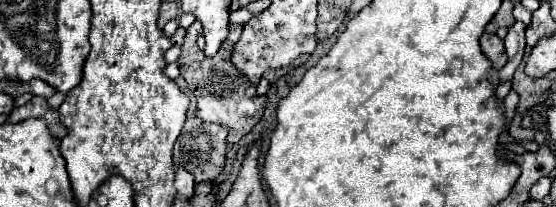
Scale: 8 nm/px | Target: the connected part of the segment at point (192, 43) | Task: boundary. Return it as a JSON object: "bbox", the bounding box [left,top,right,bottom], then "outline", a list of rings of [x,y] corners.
{"bbox":[179,21,265,145],"outline":[[[195,21],[189,29],[187,29],[187,37],[185,43],[181,47],[181,57],[179,57],[179,69],[181,69],[181,77],[187,81],[187,89],[195,95],[197,99],[197,111],[195,115],[203,121],[209,123],[219,123],[219,125],[227,125],[229,129],[233,129],[227,137],[227,141],[233,145],[237,143],[241,137],[245,137],[263,117],[263,109],[265,109],[265,97],[259,97],[255,93],[255,85],[245,77],[239,75],[239,71],[235,71],[235,65],[231,63],[231,51],[235,49],[235,43],[239,41],[239,35],[243,31],[243,25],[231,25],[231,33],[225,39],[223,47],[219,49],[219,53],[215,57],[205,57],[205,53],[197,47],[197,37],[201,33],[201,23]]]}

